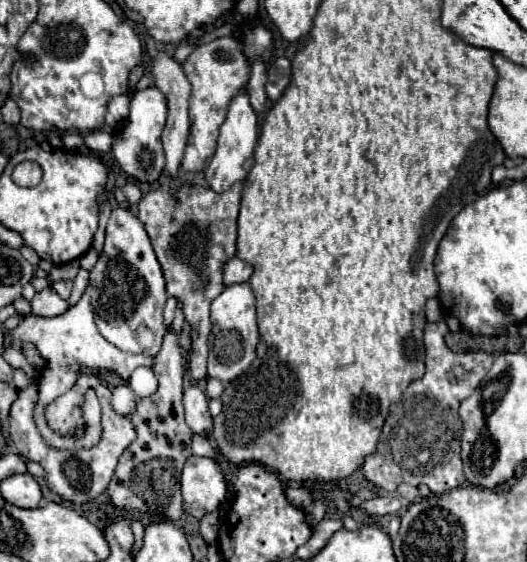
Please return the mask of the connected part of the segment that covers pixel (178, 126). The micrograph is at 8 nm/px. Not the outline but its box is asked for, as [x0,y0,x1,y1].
[152,50,190,176]

